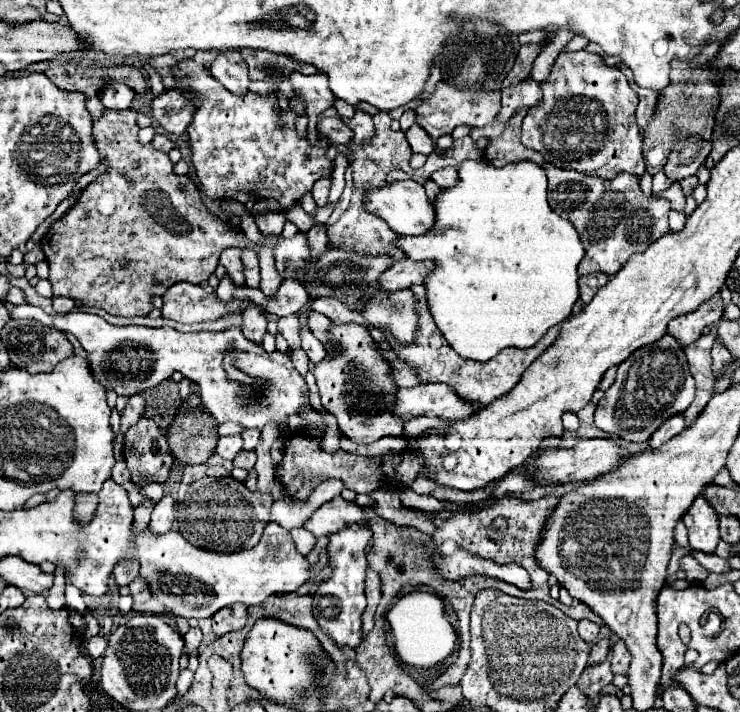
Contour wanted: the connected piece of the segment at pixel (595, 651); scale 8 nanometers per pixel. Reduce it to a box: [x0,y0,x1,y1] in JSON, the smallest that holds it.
[588,637,610,663]

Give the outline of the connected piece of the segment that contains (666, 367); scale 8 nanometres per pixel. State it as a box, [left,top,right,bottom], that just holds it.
[594,333,694,443]

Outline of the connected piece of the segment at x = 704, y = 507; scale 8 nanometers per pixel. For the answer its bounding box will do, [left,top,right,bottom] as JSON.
[682,495,720,553]

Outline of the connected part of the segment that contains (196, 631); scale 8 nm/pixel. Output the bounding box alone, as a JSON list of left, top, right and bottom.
[184,627,202,653]

